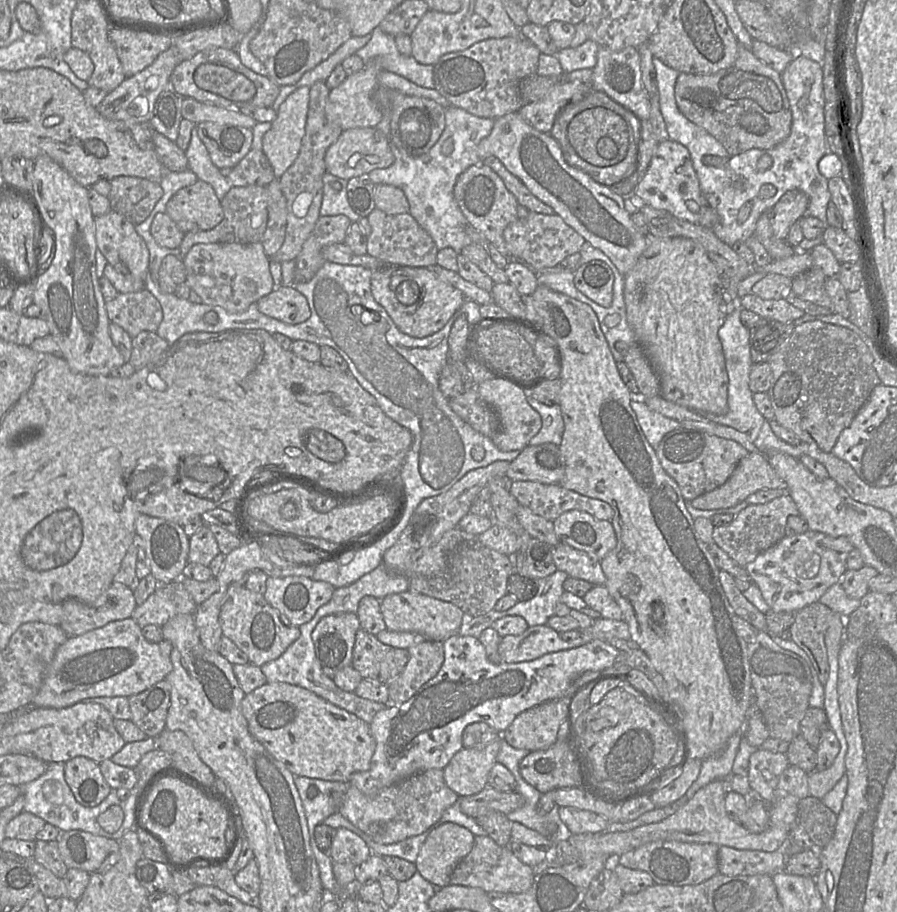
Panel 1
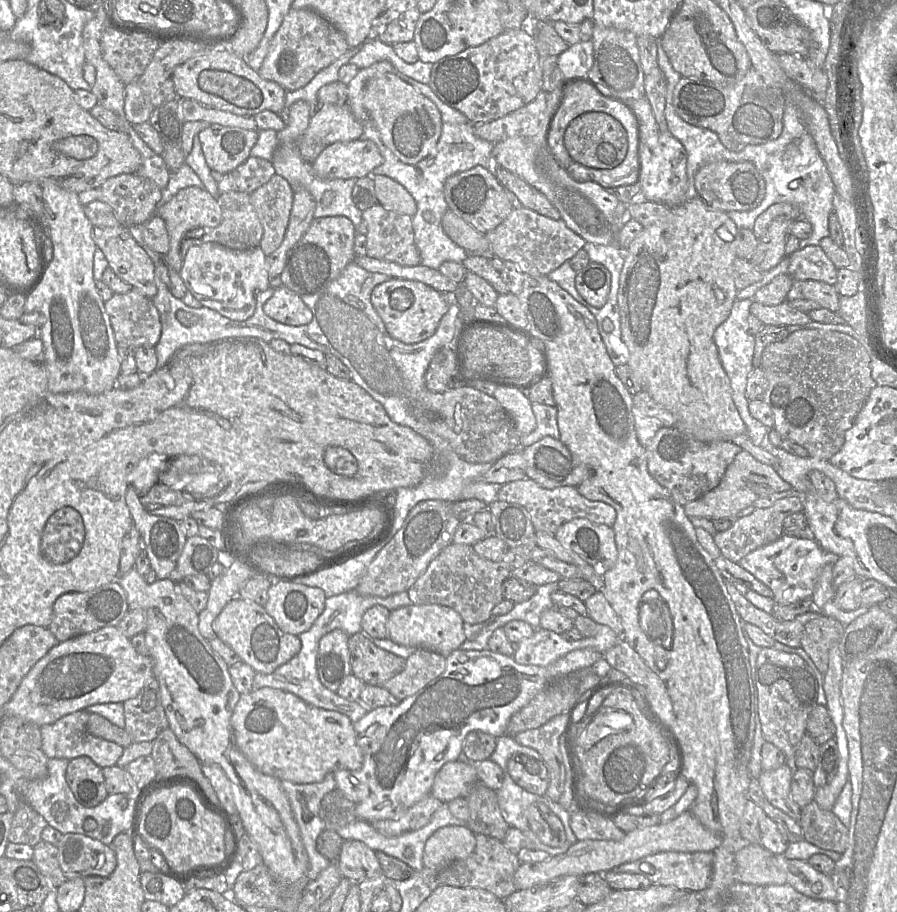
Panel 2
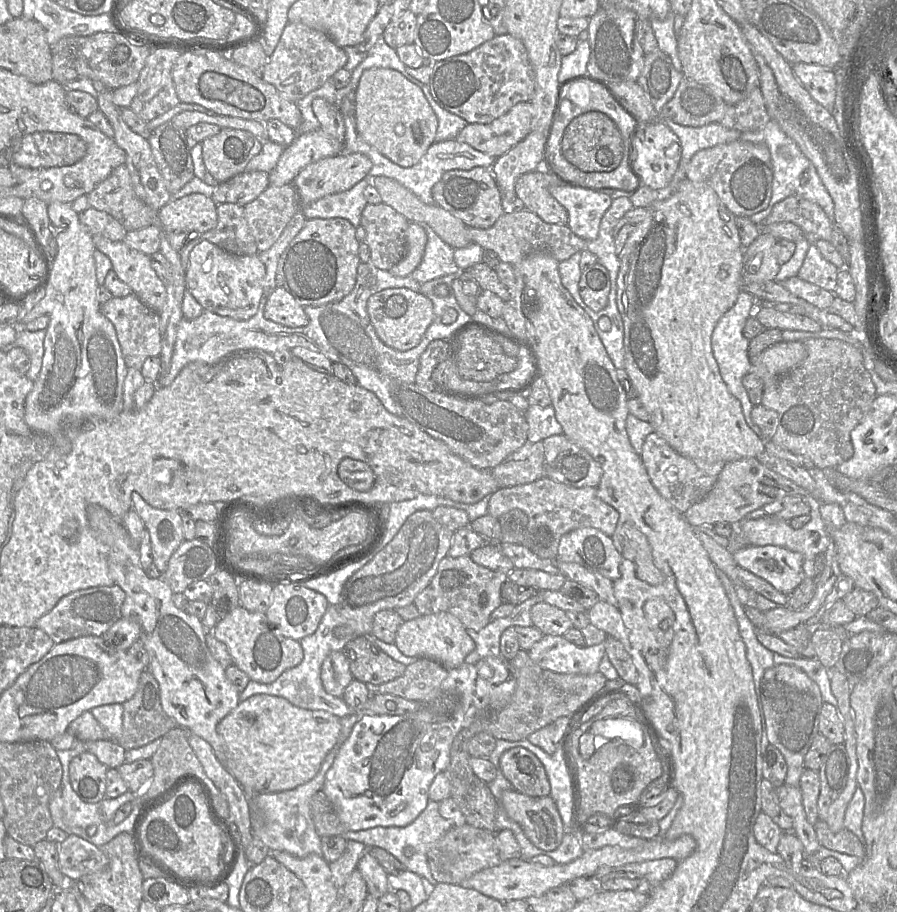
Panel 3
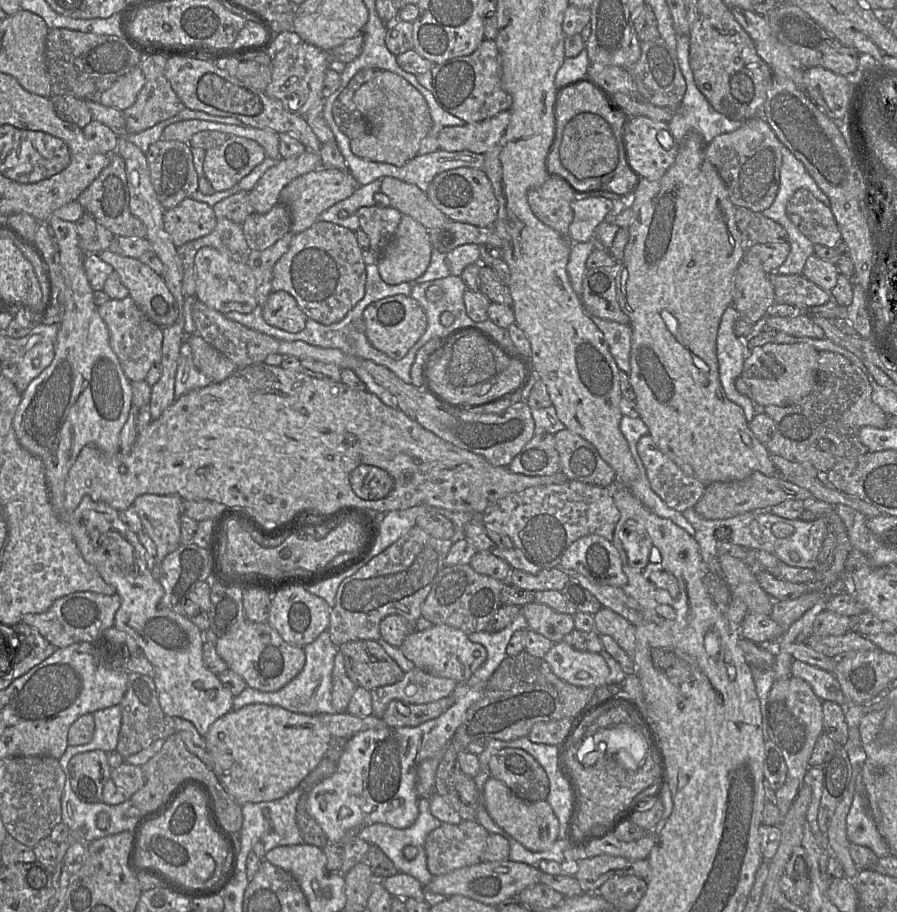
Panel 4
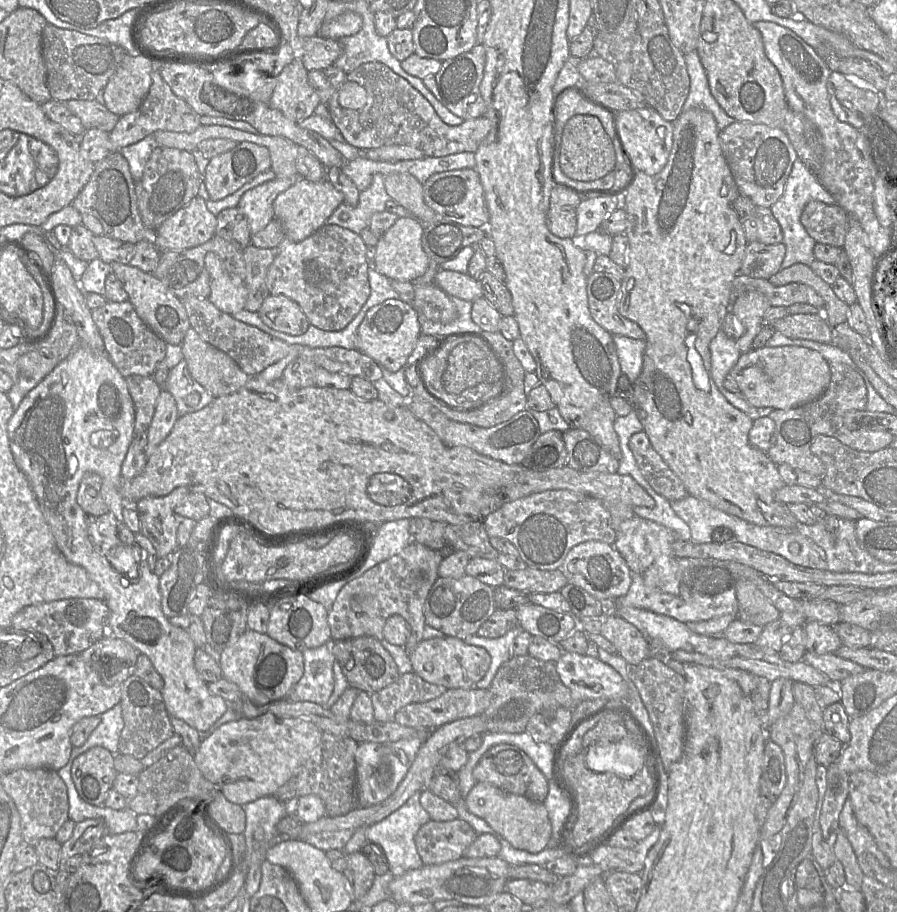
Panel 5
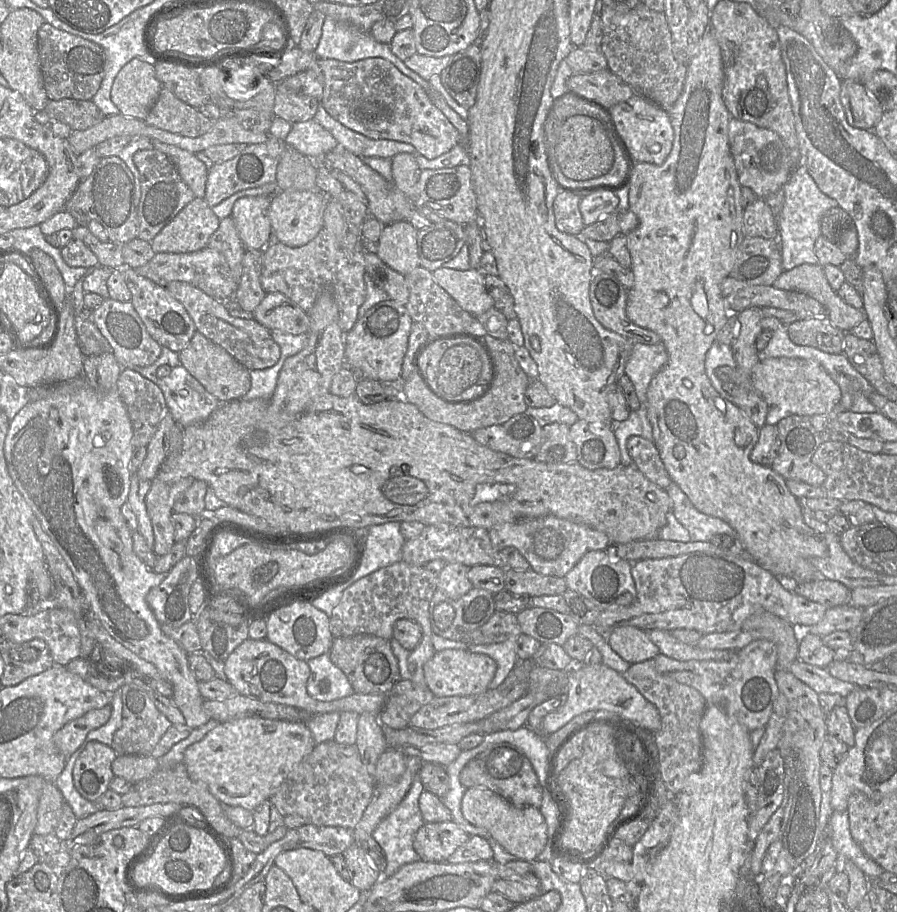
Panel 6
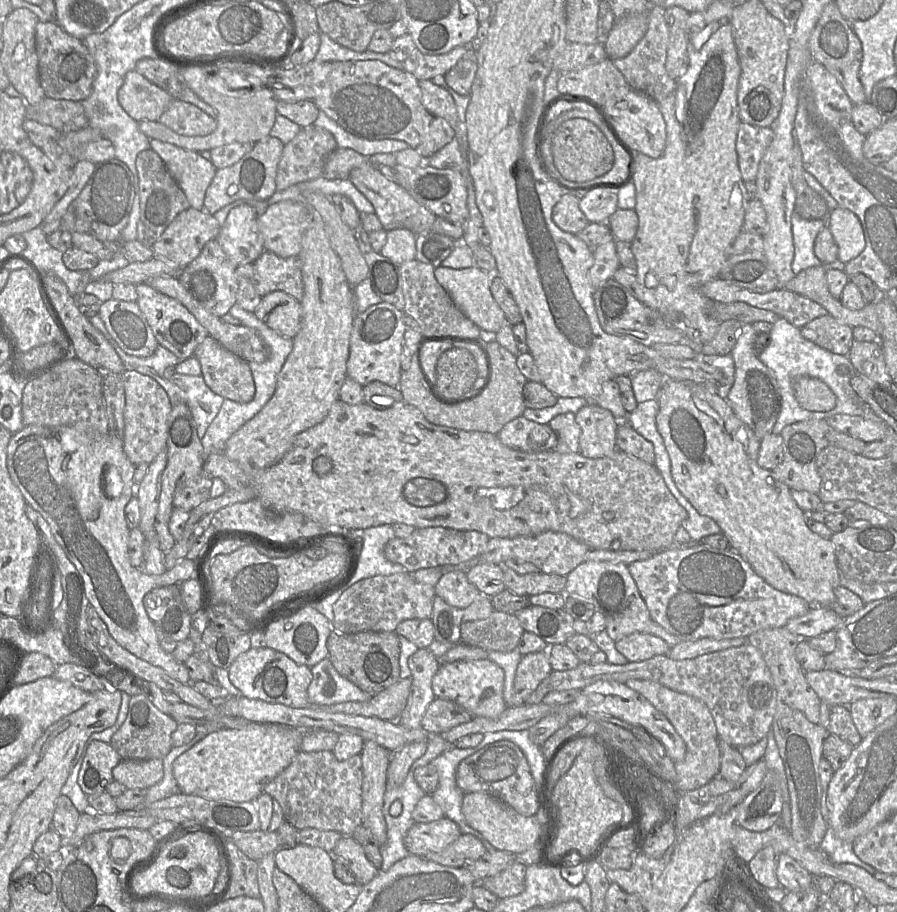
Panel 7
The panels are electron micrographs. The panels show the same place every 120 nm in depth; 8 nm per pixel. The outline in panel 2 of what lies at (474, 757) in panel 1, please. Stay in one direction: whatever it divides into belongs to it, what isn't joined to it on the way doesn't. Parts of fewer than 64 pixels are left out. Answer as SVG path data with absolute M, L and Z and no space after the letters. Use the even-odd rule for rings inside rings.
M447 762L436 774L430 793L442 803L448 803L456 798L466 798L477 781L477 771L472 762Z

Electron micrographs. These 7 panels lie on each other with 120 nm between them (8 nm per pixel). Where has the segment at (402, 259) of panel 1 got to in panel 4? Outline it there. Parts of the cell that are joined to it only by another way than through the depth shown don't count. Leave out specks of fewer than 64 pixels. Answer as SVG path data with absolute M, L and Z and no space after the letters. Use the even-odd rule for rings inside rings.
M364 206L358 209L357 217L359 219L360 228L368 235L370 244L370 249L377 255L378 258L381 256L383 251L389 245L389 243L394 238L397 227L401 221L402 214L392 206L390 207L378 207L374 206Z

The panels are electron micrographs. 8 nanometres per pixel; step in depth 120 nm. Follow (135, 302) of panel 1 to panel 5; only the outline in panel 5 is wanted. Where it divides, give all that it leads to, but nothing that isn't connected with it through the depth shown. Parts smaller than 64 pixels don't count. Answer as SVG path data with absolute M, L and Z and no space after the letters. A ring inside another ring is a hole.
M129 300L107 301L92 310L92 318L103 338L108 357L123 377L133 374L153 375L156 364L165 357L166 343L142 321Z

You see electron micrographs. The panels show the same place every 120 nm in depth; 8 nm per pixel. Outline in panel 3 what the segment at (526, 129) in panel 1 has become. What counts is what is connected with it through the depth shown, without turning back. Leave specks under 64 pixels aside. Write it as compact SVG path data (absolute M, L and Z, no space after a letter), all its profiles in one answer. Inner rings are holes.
M568 183L551 186L550 193L567 210L568 226L575 235L586 241L593 241L598 237L601 220L613 201L610 196Z

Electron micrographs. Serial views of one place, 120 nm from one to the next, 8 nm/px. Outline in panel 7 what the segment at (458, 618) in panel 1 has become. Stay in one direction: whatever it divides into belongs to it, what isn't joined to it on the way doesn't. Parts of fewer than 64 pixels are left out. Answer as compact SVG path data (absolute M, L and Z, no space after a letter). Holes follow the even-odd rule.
M488 659L459 660L440 663L432 678L435 698L453 701L468 711L473 717L497 718L507 708L503 699L504 672Z

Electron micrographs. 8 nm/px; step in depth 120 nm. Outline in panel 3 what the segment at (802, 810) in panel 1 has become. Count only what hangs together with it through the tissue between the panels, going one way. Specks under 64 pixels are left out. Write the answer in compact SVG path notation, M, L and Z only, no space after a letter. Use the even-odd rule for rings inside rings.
M818 820L814 829L820 845L824 848L858 858L864 857L865 847L863 842L846 828L839 832L833 832L824 820Z

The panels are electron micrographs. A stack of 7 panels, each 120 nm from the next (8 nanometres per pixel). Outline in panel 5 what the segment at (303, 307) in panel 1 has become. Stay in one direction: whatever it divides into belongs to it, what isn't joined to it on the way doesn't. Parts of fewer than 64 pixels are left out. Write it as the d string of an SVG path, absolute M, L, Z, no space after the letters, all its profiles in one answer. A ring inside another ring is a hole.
M282 294L267 296L258 314L268 327L292 336L304 334L310 325L299 304Z

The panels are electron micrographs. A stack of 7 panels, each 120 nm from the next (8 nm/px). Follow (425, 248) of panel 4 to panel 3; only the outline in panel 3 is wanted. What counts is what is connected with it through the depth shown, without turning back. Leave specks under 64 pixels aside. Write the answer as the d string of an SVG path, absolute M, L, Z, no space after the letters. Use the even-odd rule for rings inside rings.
M410 222L407 229L407 252L404 258L389 271L398 277L410 276L422 261L427 244L424 227Z

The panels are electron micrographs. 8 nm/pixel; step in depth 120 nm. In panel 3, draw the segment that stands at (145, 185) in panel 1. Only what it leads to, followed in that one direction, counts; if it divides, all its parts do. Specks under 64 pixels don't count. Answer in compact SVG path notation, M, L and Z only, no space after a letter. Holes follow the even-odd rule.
M126 165L115 168L111 174L99 183L88 195L89 206L114 217L127 232L139 230L158 223L158 212L141 201L133 188L131 176Z

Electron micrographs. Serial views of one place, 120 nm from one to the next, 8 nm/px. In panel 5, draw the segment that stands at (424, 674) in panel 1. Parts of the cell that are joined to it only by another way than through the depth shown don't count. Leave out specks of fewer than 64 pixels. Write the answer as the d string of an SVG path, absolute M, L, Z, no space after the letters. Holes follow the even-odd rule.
M416 673L400 675L392 685L371 695L374 720L393 722L398 710L413 703L424 703L442 695L447 689L423 680Z

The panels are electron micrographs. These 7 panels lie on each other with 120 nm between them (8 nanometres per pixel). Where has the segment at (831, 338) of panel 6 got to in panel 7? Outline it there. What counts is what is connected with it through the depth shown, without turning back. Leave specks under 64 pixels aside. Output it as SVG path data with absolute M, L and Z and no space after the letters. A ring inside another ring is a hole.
M829 314L818 317L800 328L801 335L834 354L847 355L853 341L852 327Z

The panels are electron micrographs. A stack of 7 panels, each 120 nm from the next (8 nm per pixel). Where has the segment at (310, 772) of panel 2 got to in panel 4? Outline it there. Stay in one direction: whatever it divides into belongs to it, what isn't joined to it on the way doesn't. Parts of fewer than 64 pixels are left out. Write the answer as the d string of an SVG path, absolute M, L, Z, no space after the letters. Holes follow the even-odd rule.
M250 704L218 718L204 736L213 759L213 772L228 795L240 806L278 800L296 789L319 764L332 736L317 716L294 713L279 706Z

